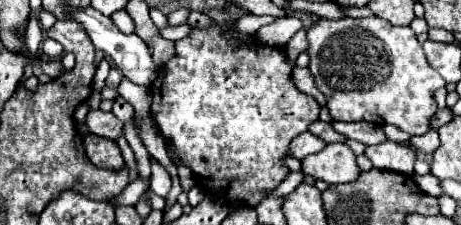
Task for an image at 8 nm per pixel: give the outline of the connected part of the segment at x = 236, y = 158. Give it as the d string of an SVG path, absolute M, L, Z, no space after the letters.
M234 21L192 29L188 37L176 41L174 57L160 69L156 81L150 85L150 117L166 139L168 155L202 179L200 185L208 193L228 203L256 207L290 173L284 163L284 157L290 155L290 141L308 131L320 115L316 99L294 85L294 67L296 65L288 59L286 45L266 45L256 35L238 33Z

